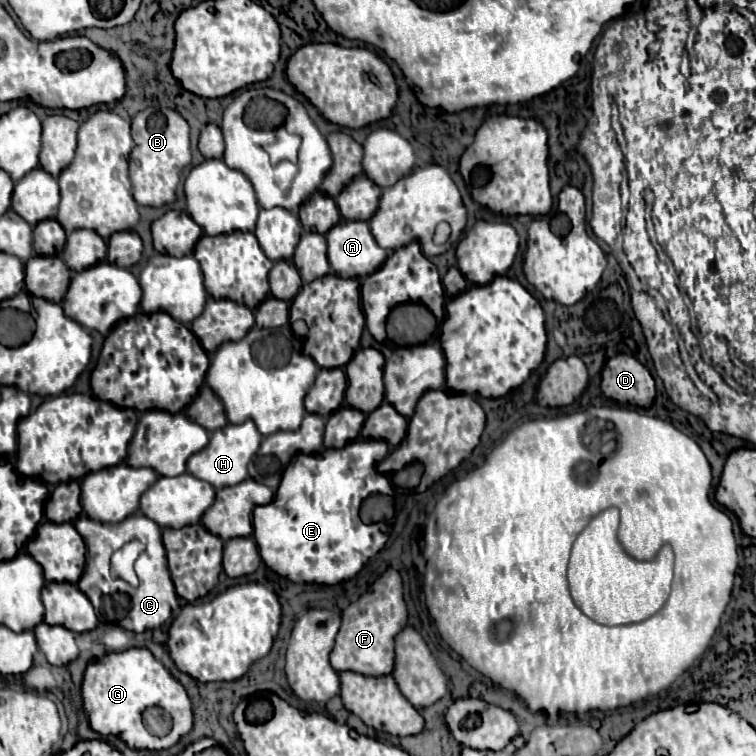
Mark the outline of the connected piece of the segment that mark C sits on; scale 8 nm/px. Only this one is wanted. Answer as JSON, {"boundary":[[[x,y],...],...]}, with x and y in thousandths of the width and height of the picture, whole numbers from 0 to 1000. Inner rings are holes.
{"boundary":[[[177,679],[161,692],[130,692],[108,681],[98,694],[103,705],[111,710],[116,726],[114,753],[103,769],[103,776],[122,795],[130,819],[135,824],[156,827],[177,837],[214,829],[228,816],[228,803],[233,803],[235,798],[235,787],[230,782],[230,771],[225,766],[225,755],[220,745],[220,729],[214,721],[214,700],[188,679]],[[175,713],[183,713],[193,721],[190,731],[183,737],[185,774],[180,779],[167,769],[156,769],[146,763],[146,734]]]}

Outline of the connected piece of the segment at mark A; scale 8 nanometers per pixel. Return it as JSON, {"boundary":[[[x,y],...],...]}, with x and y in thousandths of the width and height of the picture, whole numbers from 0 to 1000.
{"boundary":[[[450,292],[450,298],[439,303],[439,308],[431,308],[431,319],[434,319],[434,345],[447,366],[481,369],[495,358],[500,358],[513,340],[511,329],[503,329],[503,324],[497,324],[497,316],[492,313],[492,306],[484,292]]]}

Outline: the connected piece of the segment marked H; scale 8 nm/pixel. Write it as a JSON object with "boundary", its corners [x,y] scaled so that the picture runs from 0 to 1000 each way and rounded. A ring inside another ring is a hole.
{"boundary":[[[328,554],[317,562],[299,562],[296,567],[278,573],[278,586],[249,607],[249,612],[246,612],[249,626],[254,626],[257,631],[265,631],[267,636],[275,636],[283,647],[315,642],[317,636],[323,636],[328,631],[328,610],[341,597],[344,583],[347,583],[347,575],[341,573],[333,554]]]}

